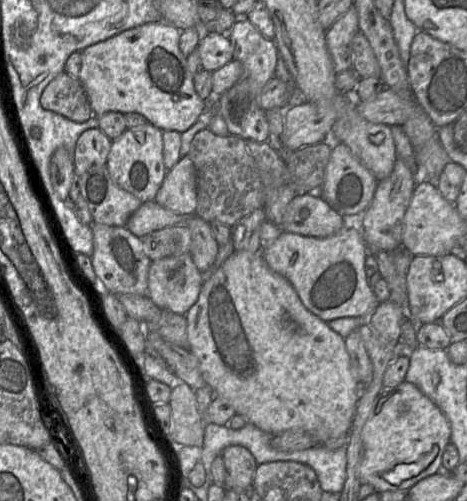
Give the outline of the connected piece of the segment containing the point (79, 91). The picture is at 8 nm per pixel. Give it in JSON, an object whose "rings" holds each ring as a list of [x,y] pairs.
{"rings":[[[65,72],[58,74],[45,87],[40,103],[45,110],[75,122],[85,122],[94,115],[80,80]]]}

